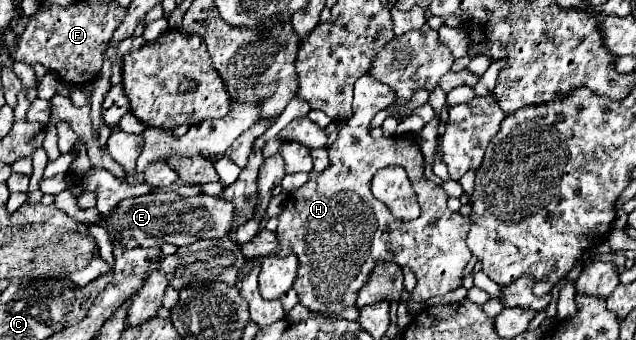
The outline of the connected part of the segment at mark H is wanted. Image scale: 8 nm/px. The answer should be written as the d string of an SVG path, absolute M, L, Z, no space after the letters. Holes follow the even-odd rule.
M370 73L356 79L352 103L354 117L346 121L338 131L338 139L328 147L328 169L324 169L324 173L312 169L308 181L288 195L284 209L278 215L278 253L296 253L300 265L292 288L300 303L310 311L336 313L354 305L356 293L364 285L376 259L393 261L394 258L394 263L412 269L418 281L411 293L414 302L424 303L430 297L444 295L462 285L462 271L472 259L472 253L466 247L470 219L450 211L446 207L448 195L444 189L424 179L424 157L416 139L370 137L370 119L378 111L386 109L394 97L392 87L376 81ZM388 165L400 165L406 169L418 201L422 201L422 215L416 221L396 221L390 209L372 195L370 181L374 173Z

